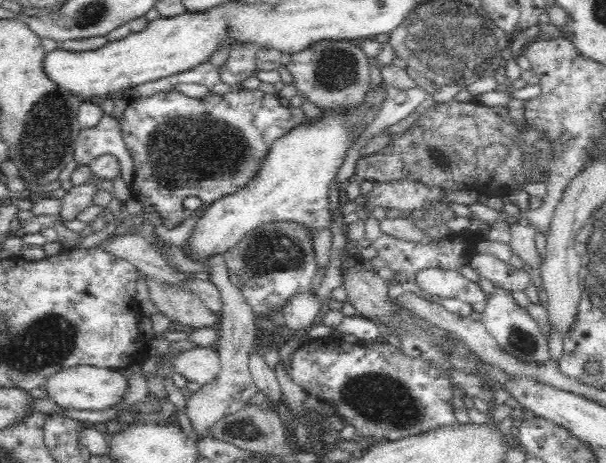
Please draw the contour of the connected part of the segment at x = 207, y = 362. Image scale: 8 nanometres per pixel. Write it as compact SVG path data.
M215 347L188 349L172 360L172 369L175 373L206 385L220 371L220 356Z

